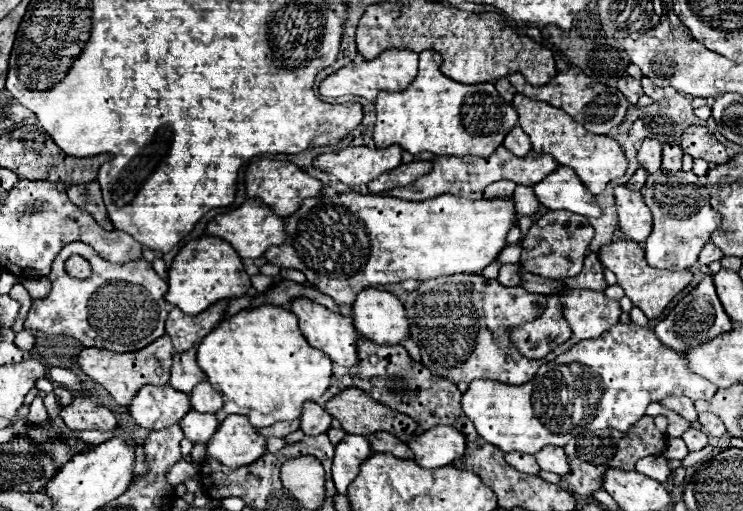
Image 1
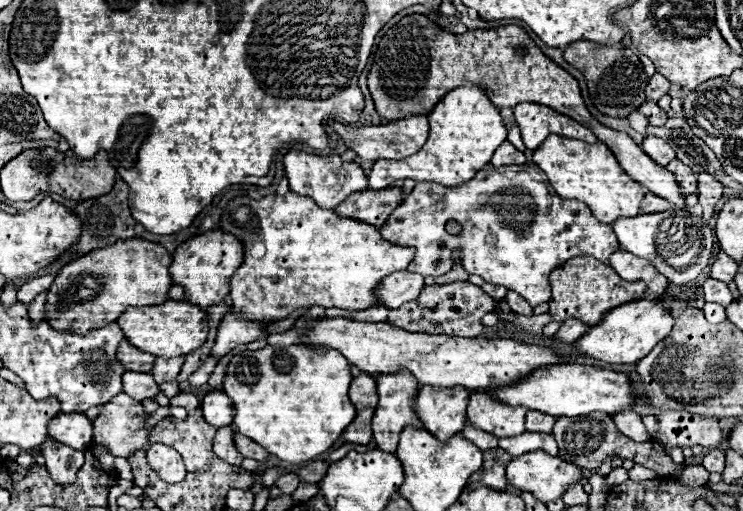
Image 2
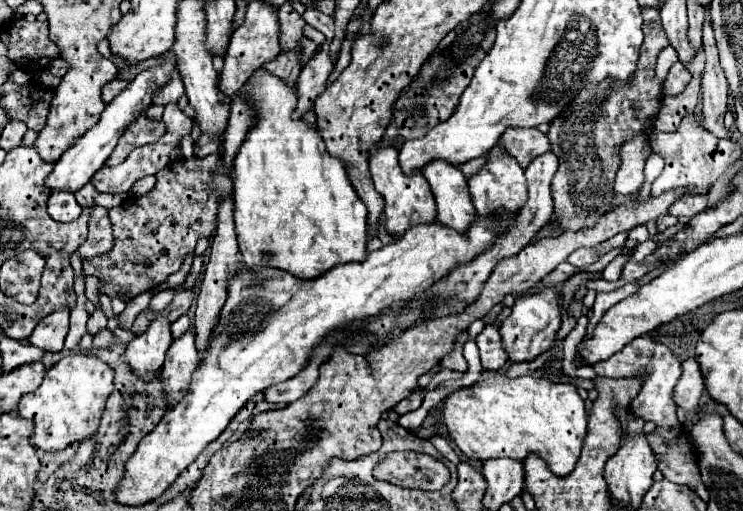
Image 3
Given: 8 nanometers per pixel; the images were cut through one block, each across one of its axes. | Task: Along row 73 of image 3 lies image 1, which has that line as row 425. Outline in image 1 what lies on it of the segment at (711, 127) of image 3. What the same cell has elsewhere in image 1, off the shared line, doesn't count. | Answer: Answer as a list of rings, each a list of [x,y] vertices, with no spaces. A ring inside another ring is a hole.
[[[700,412],[698,414],[698,422],[704,426],[704,430],[714,436],[714,438],[720,438],[722,434],[726,434],[726,428],[722,424],[722,420],[710,412]]]

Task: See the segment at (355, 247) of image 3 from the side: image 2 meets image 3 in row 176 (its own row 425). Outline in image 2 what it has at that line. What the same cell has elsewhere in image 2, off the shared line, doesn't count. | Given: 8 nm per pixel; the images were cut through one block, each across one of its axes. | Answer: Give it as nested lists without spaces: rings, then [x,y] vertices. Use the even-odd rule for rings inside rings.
[[[292,344],[288,348],[266,346],[262,350],[244,350],[230,360],[224,378],[224,392],[234,400],[236,406],[236,432],[248,436],[278,460],[300,464],[306,460],[314,460],[316,456],[332,448],[340,440],[346,426],[354,420],[356,408],[348,398],[350,380],[350,364],[336,350],[322,352],[298,344]]]

